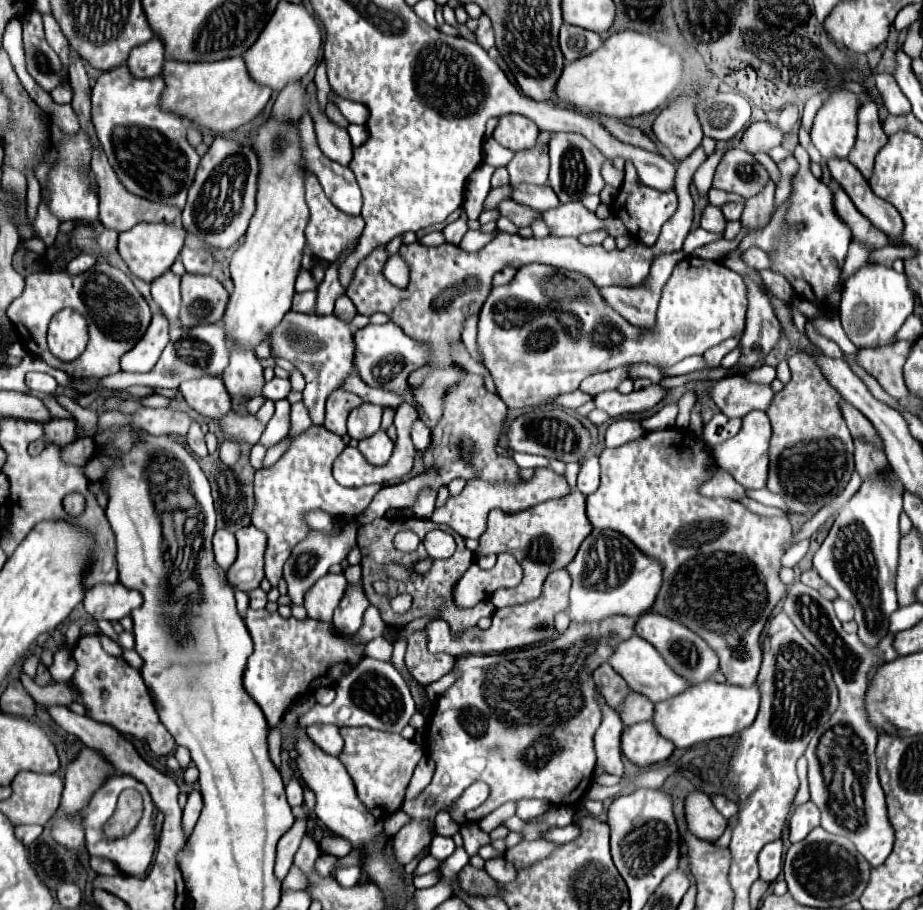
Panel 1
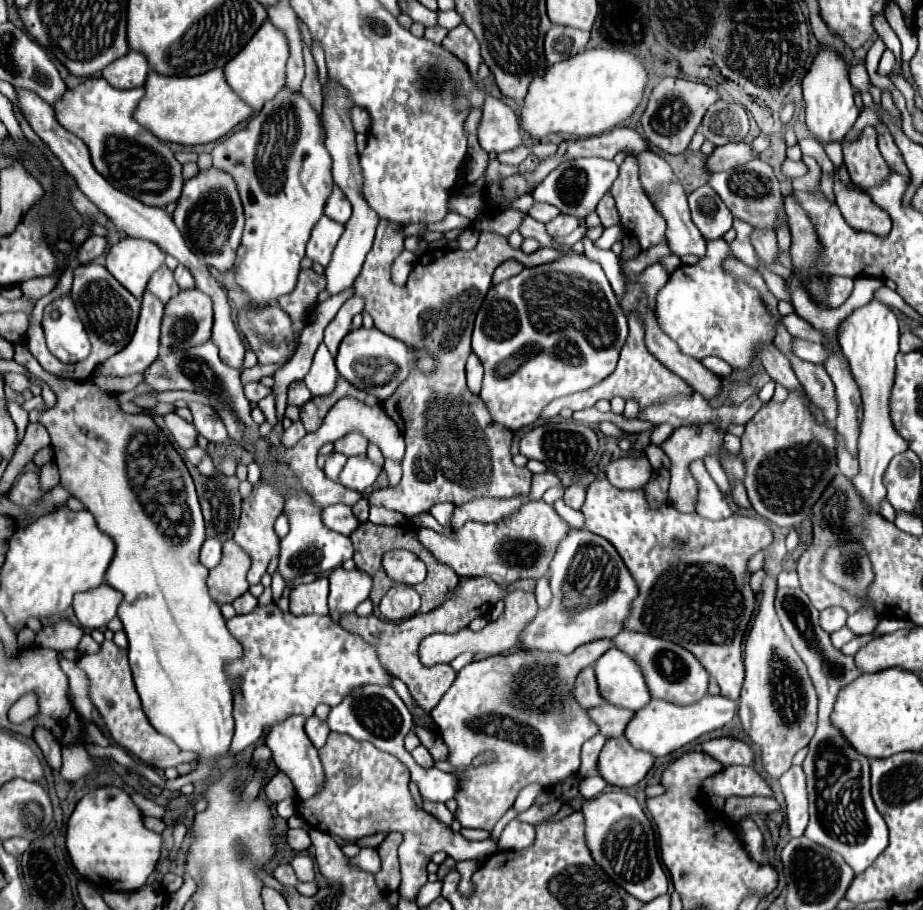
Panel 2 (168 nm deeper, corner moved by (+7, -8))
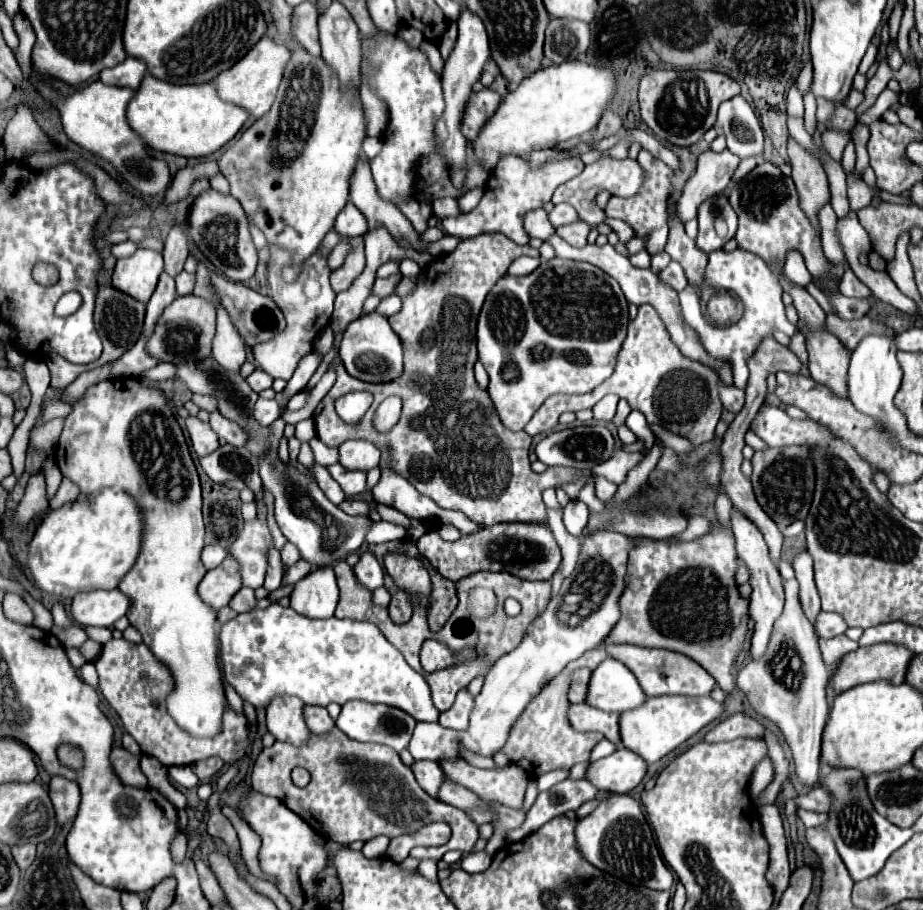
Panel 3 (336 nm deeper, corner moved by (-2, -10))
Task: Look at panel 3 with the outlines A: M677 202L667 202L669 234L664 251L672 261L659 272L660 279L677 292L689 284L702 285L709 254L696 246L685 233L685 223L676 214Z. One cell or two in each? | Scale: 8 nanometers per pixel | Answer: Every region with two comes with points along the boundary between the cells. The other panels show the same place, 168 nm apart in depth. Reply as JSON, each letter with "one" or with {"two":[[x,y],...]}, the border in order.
{"A":{"two":[[672,260],[674,259],[683,268],[688,284]]}}

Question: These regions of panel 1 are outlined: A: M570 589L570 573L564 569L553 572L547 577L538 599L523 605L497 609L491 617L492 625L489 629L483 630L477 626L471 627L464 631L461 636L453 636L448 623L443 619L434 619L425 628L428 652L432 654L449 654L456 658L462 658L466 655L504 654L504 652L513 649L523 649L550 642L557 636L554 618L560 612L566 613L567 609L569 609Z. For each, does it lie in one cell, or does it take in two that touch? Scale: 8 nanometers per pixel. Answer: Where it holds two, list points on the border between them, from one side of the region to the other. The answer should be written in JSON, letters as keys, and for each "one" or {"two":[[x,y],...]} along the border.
{"A":"one"}

